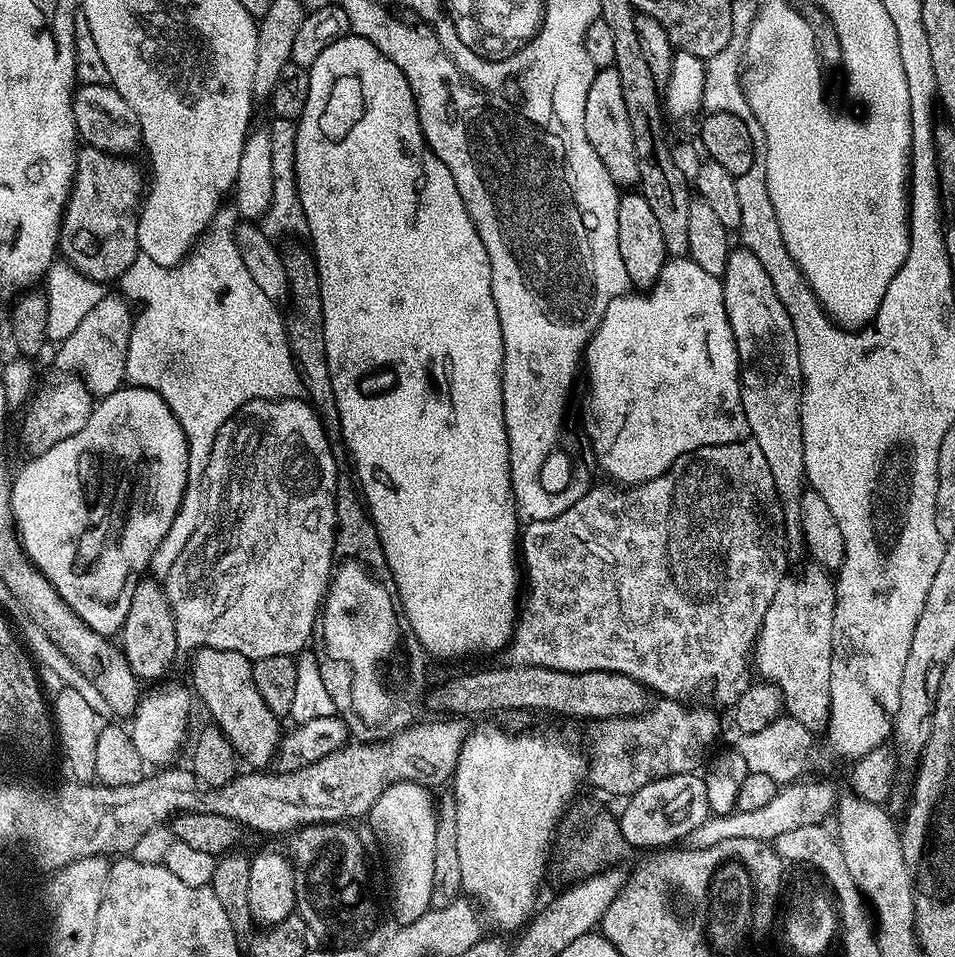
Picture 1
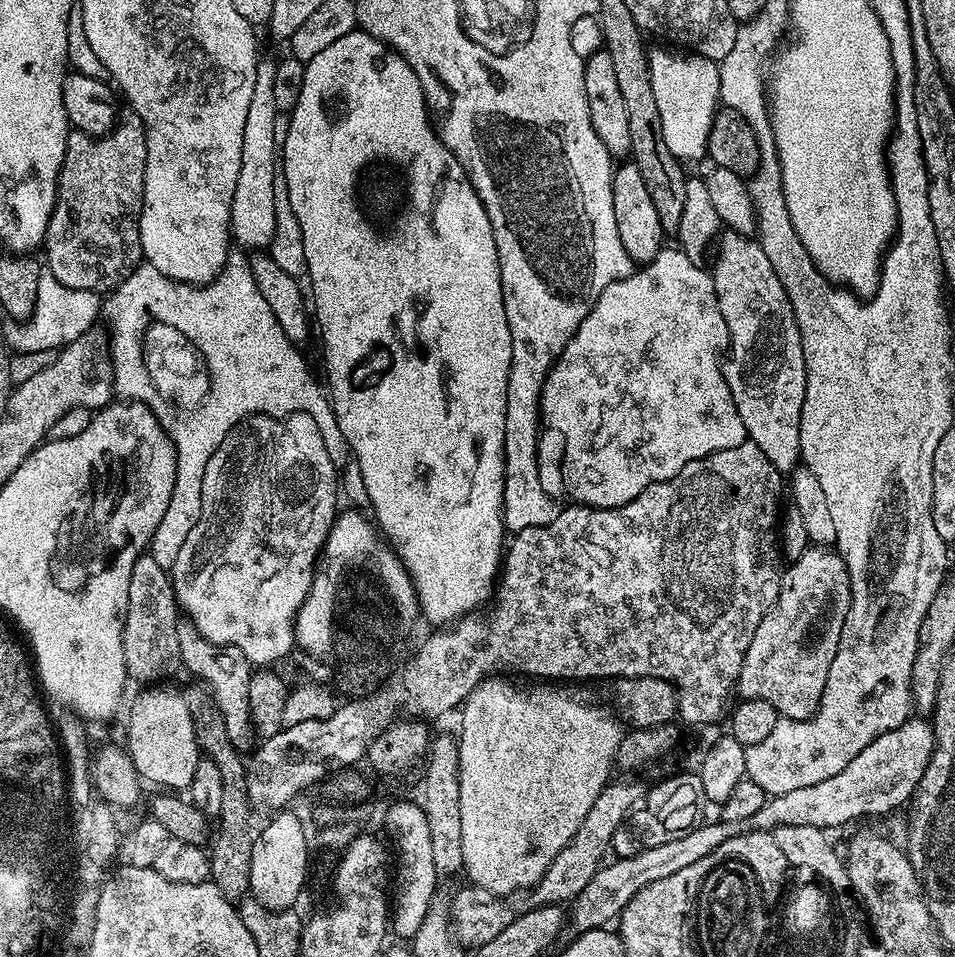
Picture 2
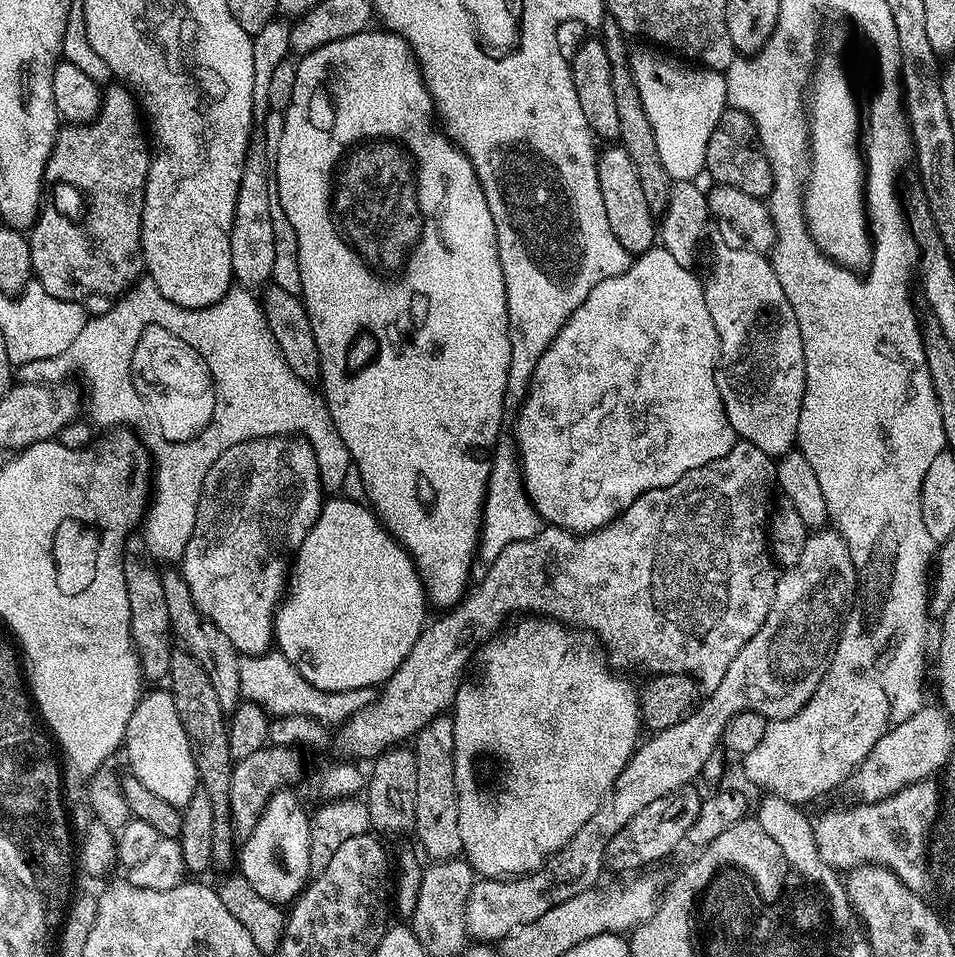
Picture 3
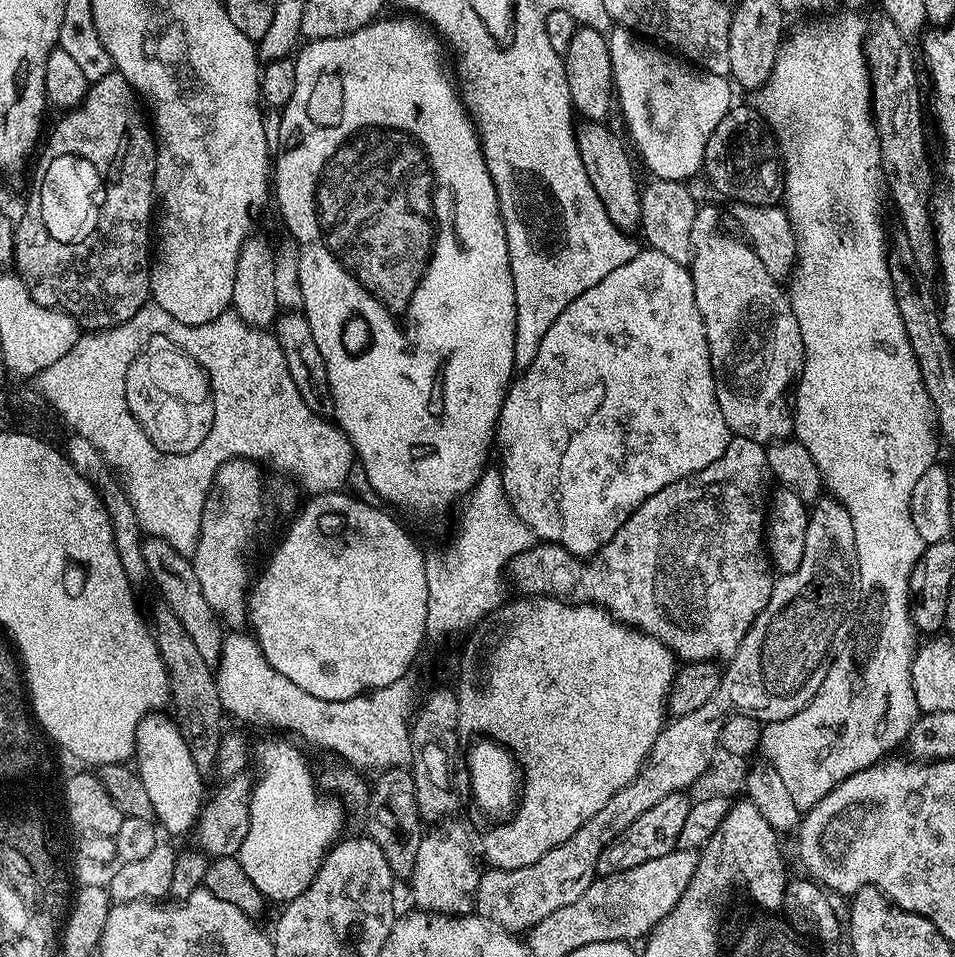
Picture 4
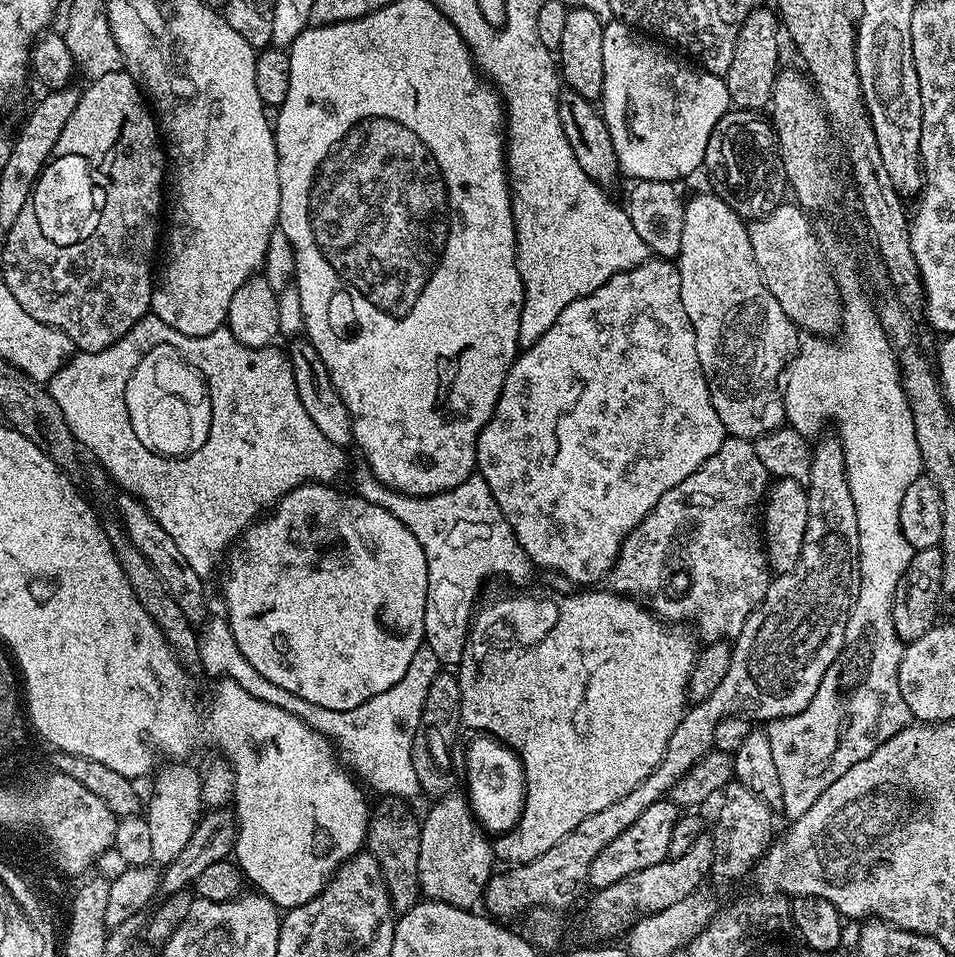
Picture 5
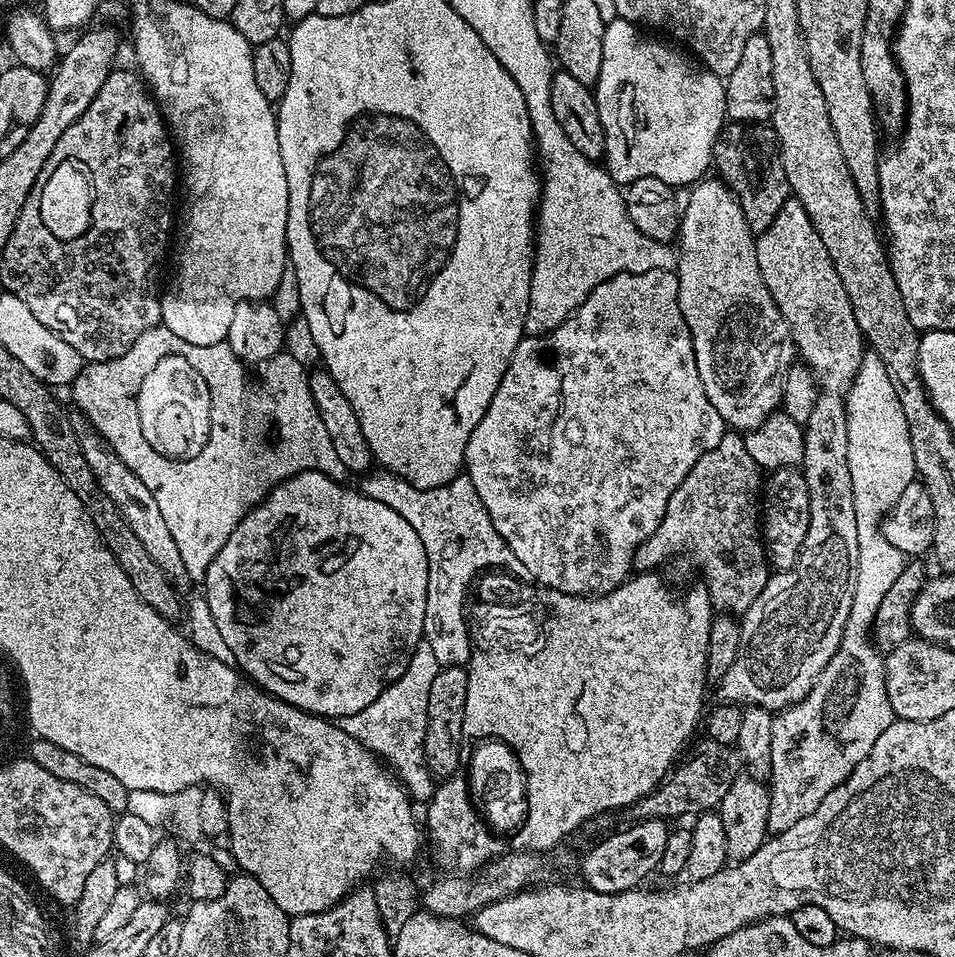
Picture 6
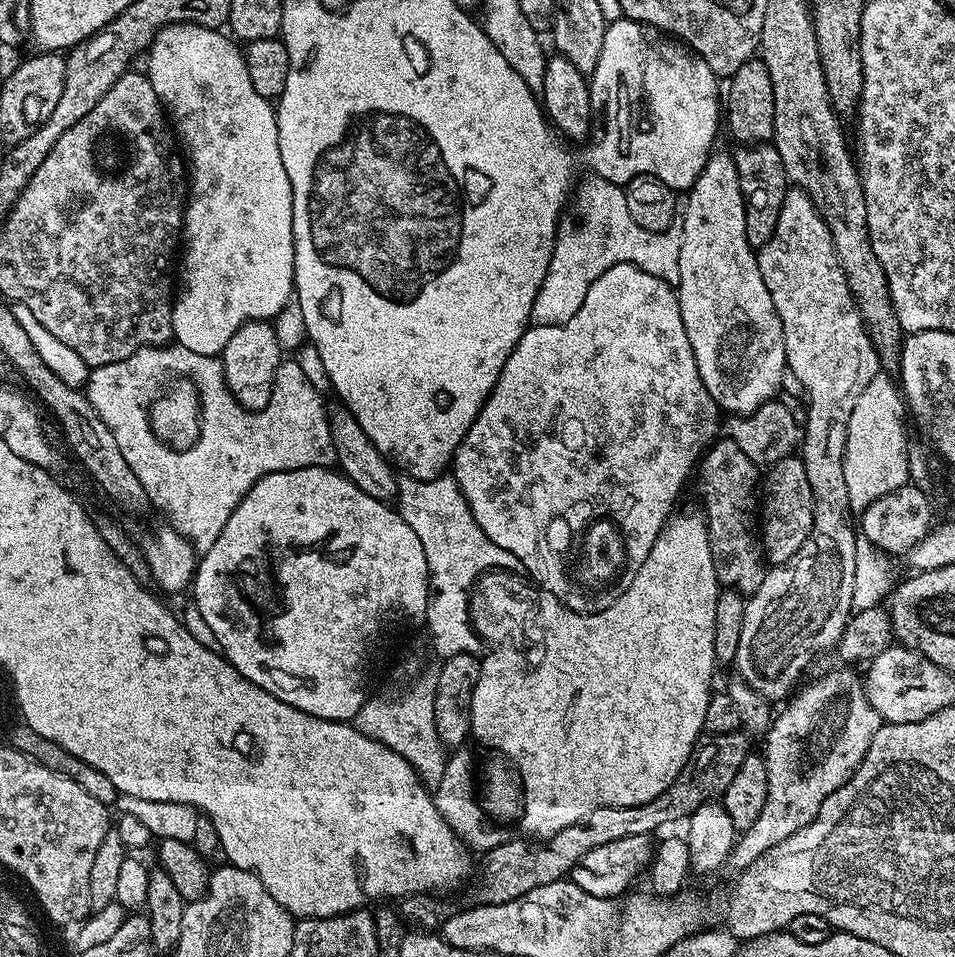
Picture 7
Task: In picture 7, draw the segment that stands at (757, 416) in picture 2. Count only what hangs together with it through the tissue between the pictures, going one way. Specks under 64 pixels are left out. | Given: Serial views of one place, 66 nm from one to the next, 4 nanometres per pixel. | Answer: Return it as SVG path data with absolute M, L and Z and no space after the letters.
M713 151L702 170L702 174L692 183L691 188L687 189L686 196L688 196L688 205L685 208L683 205L682 220L684 216L684 224L682 223L682 227L680 228L680 233L682 234L682 254L678 254L678 274L680 275L678 295L680 297L682 326L686 326L686 334L690 338L690 346L694 350L694 358L698 362L698 374L702 378L702 382L706 386L710 398L714 398L716 407L728 414L749 416L751 412L758 410L758 406L762 406L767 400L773 399L779 393L776 391L779 390L784 376L786 380L788 359L786 358L786 342L784 341L782 322L778 318L778 310L774 310L774 302L770 298L770 290L766 290L766 282L762 282L762 270L758 270L758 262L756 261L757 249L752 248L750 242L746 242L744 195L738 182L738 170L736 169L736 161L733 153L731 151Z

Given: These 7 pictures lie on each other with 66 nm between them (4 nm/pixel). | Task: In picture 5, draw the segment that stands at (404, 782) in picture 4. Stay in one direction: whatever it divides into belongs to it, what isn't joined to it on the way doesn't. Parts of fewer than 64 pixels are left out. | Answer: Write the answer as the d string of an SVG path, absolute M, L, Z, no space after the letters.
M394 798L373 811L368 825L367 851L377 859L390 903L395 913L402 913L419 903L421 897L418 882L418 850L420 849L419 825L408 818L407 806L401 799Z

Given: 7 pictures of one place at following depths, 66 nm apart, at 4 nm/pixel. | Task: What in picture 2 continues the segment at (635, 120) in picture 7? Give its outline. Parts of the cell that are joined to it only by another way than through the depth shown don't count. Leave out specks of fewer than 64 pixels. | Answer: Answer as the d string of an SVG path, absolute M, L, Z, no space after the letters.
M660 48L657 52L649 51L648 70L650 86L653 87L654 99L657 102L658 114L661 116L661 134L669 153L677 161L704 160L708 150L708 135L712 119L716 116L720 104L720 66L715 60L695 54L682 54L675 56L672 52Z

